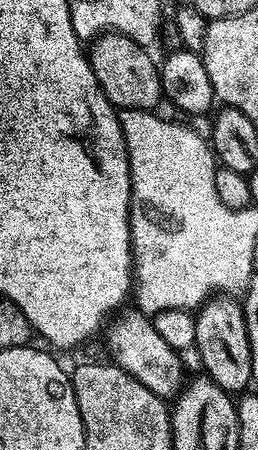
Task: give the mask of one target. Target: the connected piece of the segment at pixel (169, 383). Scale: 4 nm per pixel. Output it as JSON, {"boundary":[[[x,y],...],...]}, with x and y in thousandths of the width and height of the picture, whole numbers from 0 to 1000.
{"boundary":[[[535,687],[508,689],[484,689],[461,702],[469,709],[453,713],[450,729],[419,744],[419,780],[434,787],[422,789],[430,804],[488,829],[504,829],[535,847],[550,847],[550,856],[566,856],[566,864],[581,864],[616,887],[678,889],[721,858],[713,807],[698,800],[702,782],[628,753],[628,744],[612,740],[612,731],[601,729],[578,702],[550,698]]]}

